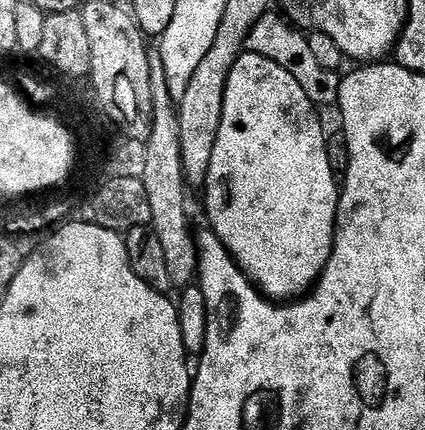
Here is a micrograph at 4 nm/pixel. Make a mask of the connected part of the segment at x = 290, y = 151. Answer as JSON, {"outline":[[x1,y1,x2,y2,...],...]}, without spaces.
{"outline":[[245,50,238,58,234,70,226,86,226,98,222,110,222,126,218,130,218,138,214,142,214,158,210,158,208,178,203,186,204,208,208,211,207,223,216,237,224,244,224,248,231,253,233,260,244,269,252,282,270,298,296,298,307,293,324,273,324,267,332,253,332,242,336,239,336,211,340,205,340,188,338,187,338,172,328,157,328,141,324,139,324,131,320,125,320,114,317,105,306,94,306,90,276,60,264,56,262,53]]}

